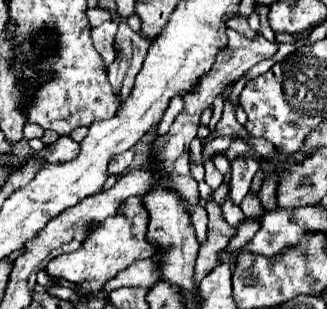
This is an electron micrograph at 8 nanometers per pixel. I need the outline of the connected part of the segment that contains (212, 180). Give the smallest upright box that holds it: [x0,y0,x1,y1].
[204,158,224,193]

